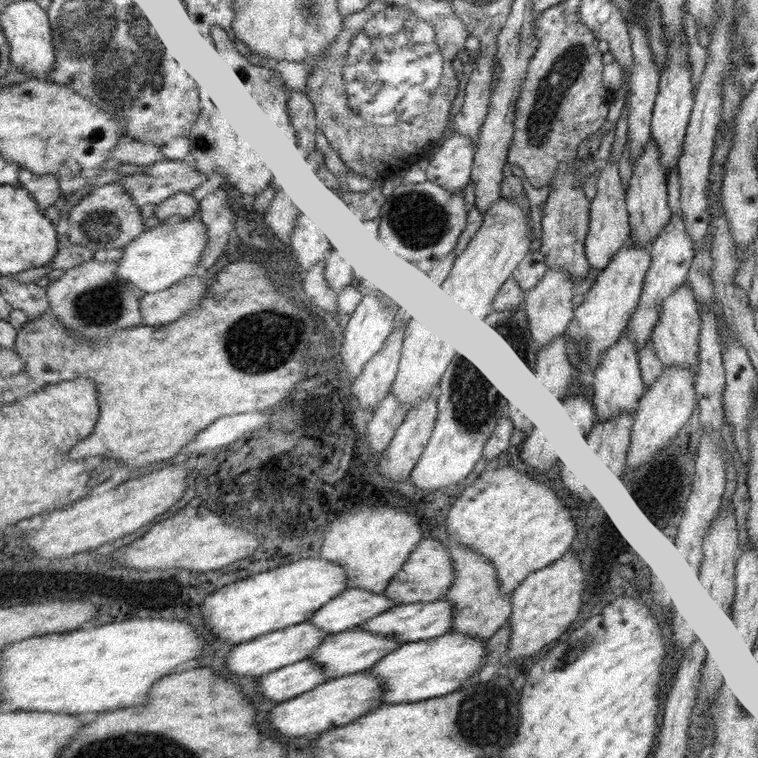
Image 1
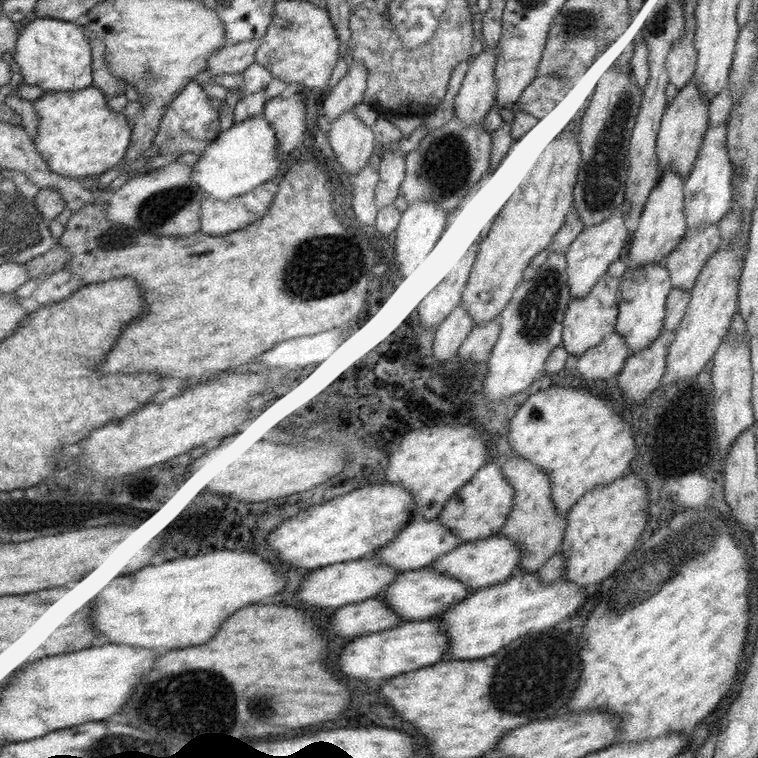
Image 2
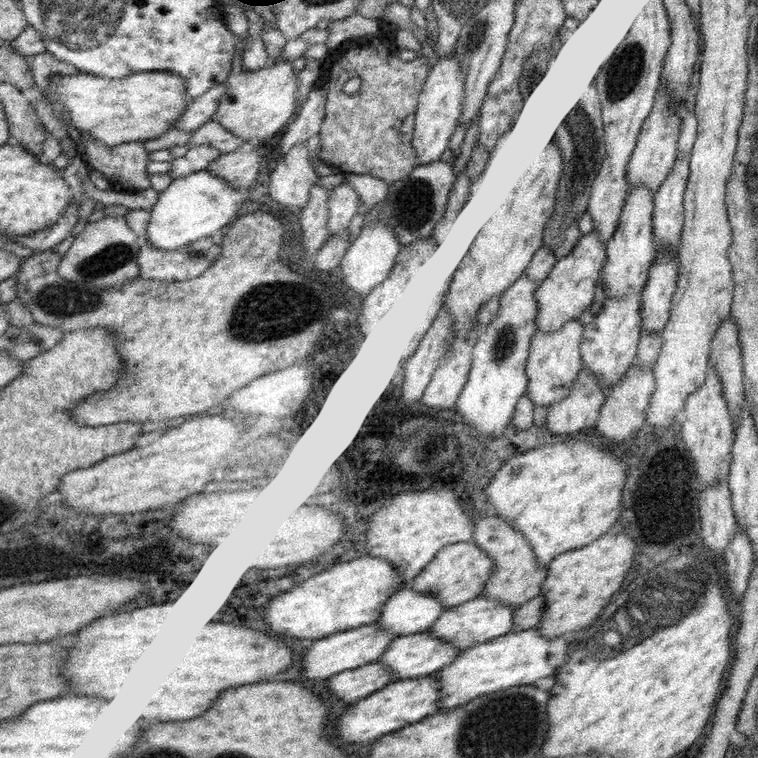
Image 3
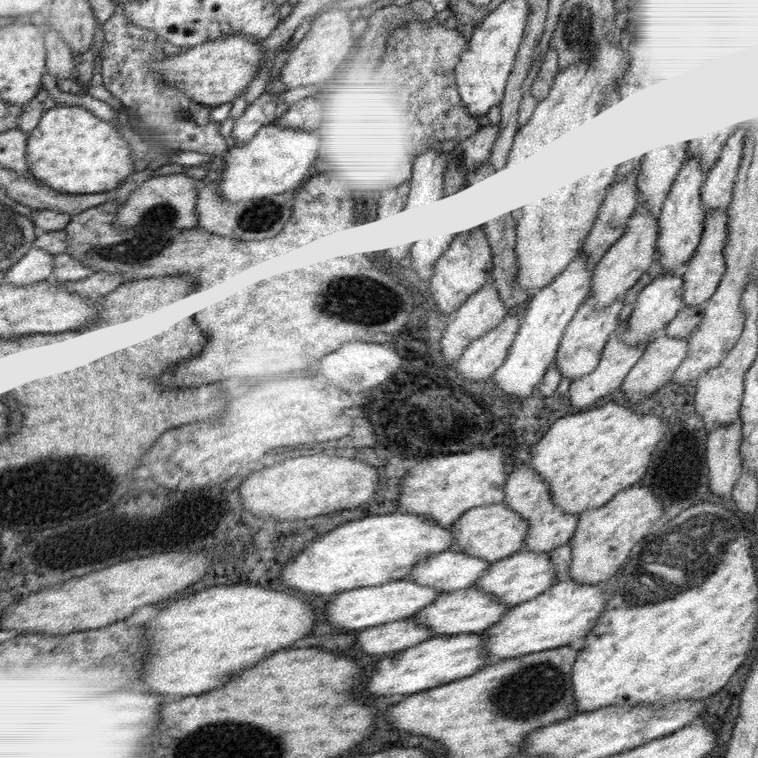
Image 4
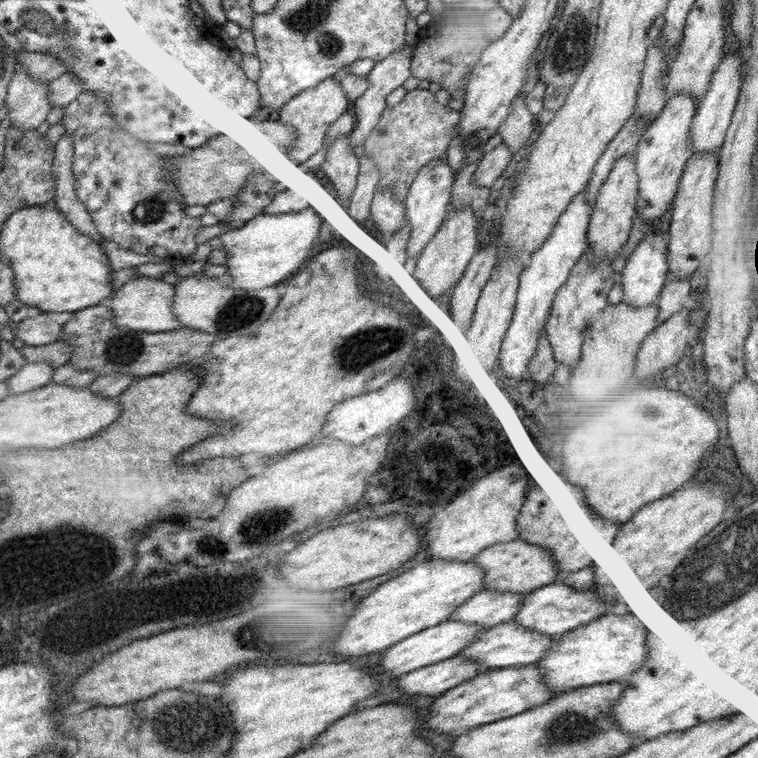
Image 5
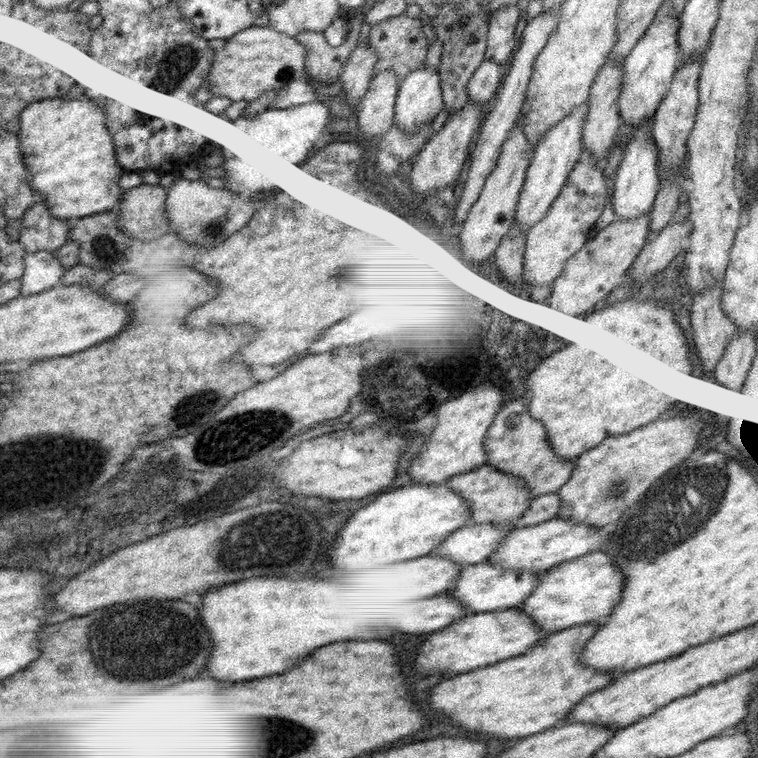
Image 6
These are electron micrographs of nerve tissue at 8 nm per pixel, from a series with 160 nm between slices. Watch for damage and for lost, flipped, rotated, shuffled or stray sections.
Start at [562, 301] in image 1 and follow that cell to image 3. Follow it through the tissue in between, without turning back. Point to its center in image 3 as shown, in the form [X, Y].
[569, 286]

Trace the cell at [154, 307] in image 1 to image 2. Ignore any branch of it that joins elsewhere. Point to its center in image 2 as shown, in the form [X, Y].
[219, 217]

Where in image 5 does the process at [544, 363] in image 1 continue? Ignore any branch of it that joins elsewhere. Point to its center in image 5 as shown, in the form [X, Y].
[580, 301]

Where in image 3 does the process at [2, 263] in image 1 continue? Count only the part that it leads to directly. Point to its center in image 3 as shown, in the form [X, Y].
[16, 196]

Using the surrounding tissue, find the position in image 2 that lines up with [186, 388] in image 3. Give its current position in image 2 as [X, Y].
[256, 333]

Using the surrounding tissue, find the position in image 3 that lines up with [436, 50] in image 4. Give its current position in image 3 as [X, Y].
[397, 85]

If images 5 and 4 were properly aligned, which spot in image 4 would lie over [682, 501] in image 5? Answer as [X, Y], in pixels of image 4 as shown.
[651, 484]

